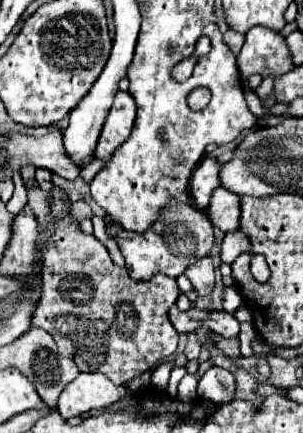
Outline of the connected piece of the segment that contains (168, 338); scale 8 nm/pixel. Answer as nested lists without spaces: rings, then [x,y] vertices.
[[[35,187],[29,191],[27,201],[33,215],[37,217],[41,231],[45,233],[43,295],[39,307],[35,309],[33,325],[45,329],[55,339],[59,353],[71,357],[81,371],[103,373],[115,385],[125,385],[129,379],[139,377],[141,373],[151,369],[157,361],[163,361],[175,353],[179,335],[169,321],[169,309],[175,305],[181,291],[173,277],[165,277],[161,273],[155,275],[151,281],[133,281],[127,275],[127,269],[117,267],[111,261],[107,247],[95,235],[85,235],[79,229],[79,221],[75,221],[71,215],[71,201],[67,195],[65,195],[65,214],[61,219],[49,224],[51,199],[52,190],[45,193],[43,189]]]

